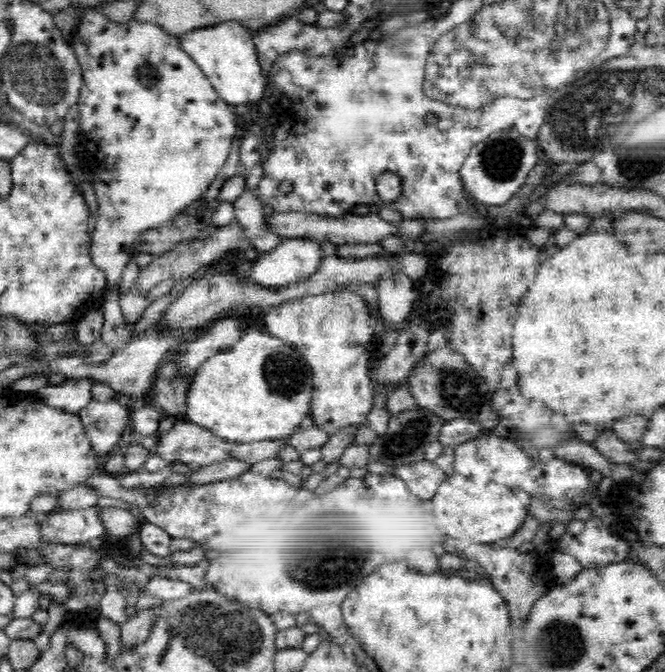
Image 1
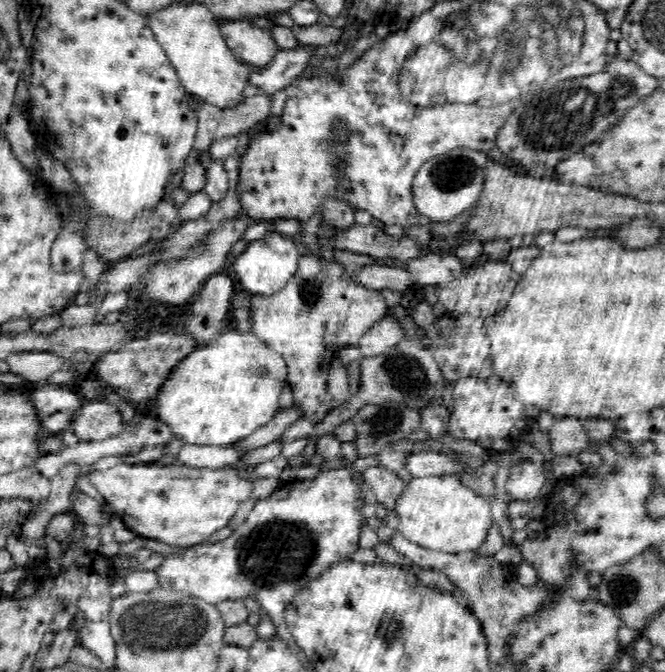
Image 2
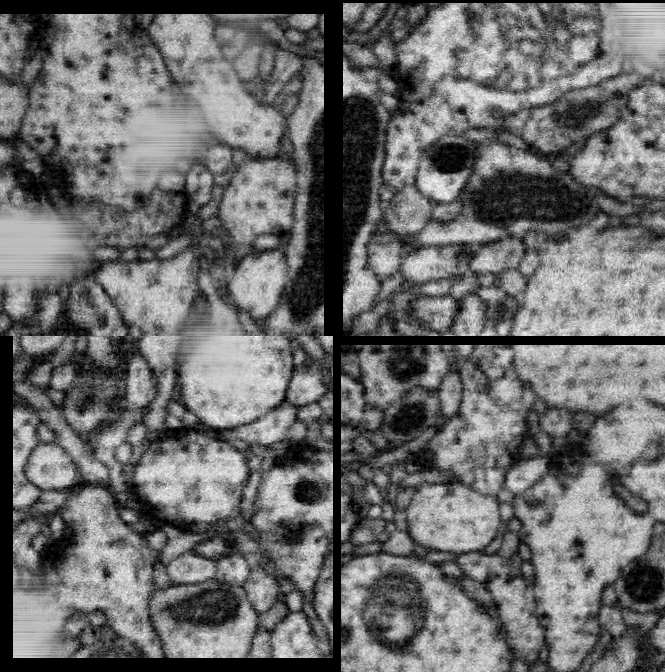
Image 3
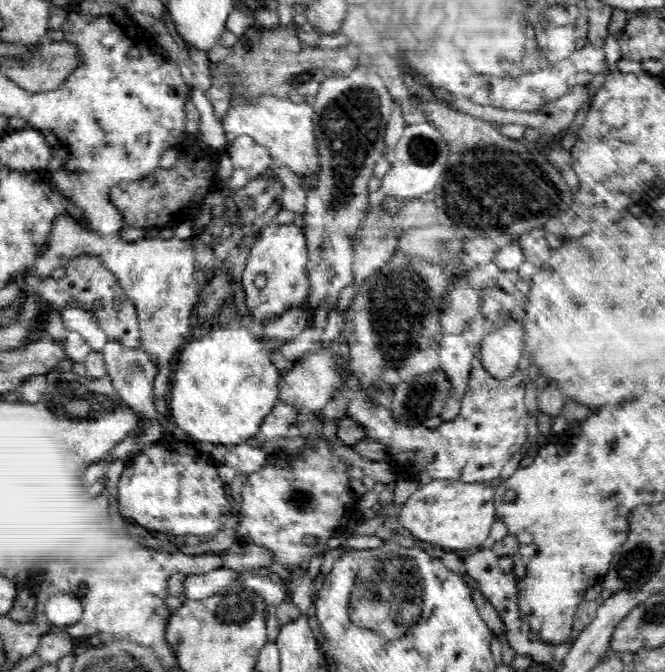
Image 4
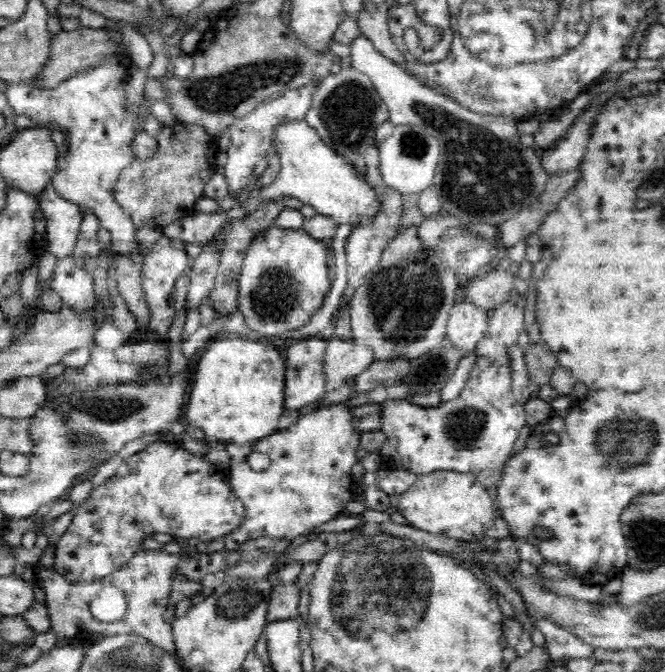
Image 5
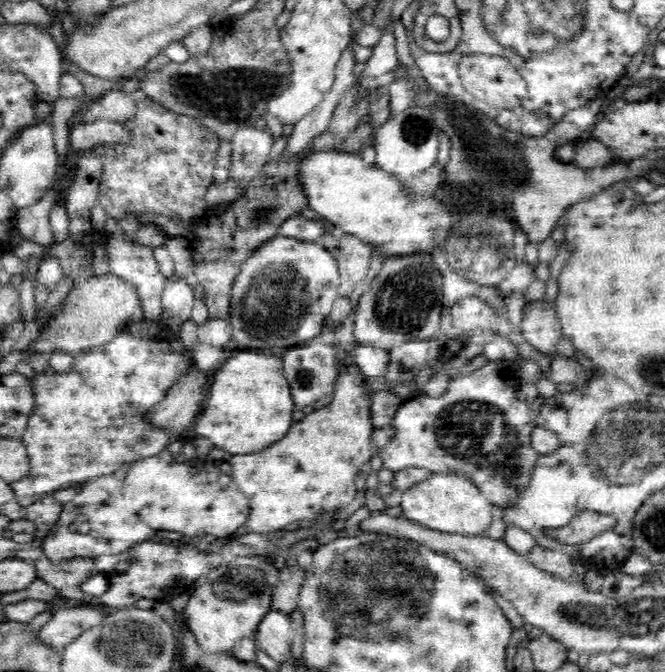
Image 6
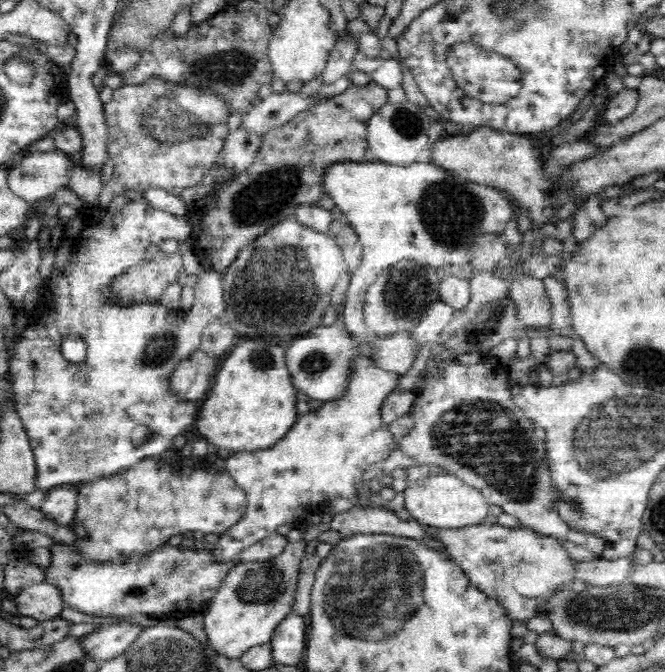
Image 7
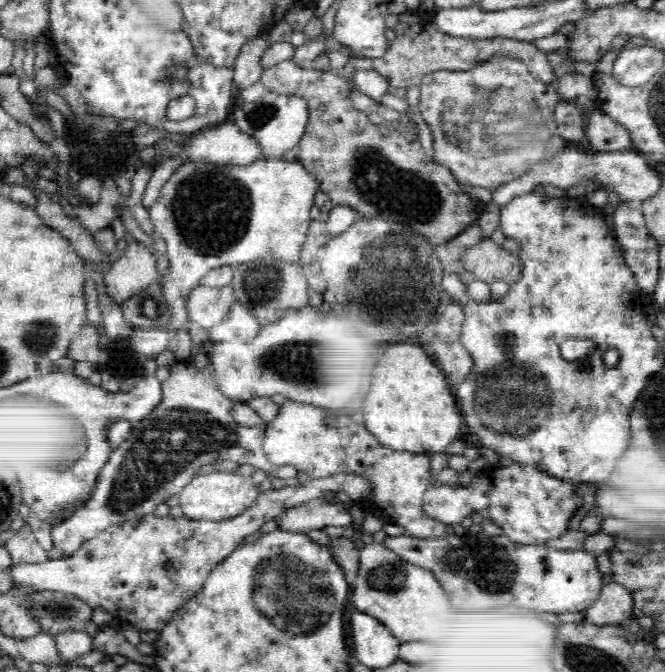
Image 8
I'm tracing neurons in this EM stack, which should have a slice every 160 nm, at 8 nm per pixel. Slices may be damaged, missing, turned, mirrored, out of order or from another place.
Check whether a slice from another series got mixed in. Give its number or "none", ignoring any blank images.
none

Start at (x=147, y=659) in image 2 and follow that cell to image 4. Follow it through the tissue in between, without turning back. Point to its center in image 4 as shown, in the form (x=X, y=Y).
(x=220, y=637)

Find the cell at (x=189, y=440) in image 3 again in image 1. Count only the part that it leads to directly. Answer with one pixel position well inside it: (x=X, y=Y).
(x=229, y=516)

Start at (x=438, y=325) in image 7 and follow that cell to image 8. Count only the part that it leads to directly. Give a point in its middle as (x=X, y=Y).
(x=207, y=307)

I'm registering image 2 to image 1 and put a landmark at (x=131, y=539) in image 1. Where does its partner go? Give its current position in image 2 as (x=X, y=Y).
(x=79, y=530)

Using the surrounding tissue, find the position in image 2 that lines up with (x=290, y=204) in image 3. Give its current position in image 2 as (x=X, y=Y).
(x=298, y=192)

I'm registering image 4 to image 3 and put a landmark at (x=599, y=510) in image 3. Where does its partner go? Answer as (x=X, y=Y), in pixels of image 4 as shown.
(x=586, y=509)

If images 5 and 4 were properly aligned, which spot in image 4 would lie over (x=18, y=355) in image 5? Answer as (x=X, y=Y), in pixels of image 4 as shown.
(x=14, y=352)

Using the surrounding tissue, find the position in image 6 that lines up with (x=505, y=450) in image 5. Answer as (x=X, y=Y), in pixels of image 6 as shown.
(x=508, y=451)

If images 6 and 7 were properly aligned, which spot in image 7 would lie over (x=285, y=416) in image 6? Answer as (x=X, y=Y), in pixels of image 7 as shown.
(x=283, y=409)

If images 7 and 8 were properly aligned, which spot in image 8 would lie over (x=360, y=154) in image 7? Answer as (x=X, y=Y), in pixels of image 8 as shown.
(x=304, y=154)

